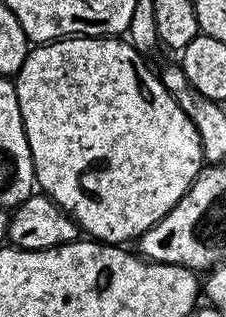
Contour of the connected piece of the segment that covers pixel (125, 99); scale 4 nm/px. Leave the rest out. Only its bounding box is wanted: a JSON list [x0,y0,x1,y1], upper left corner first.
[16,35,208,246]

